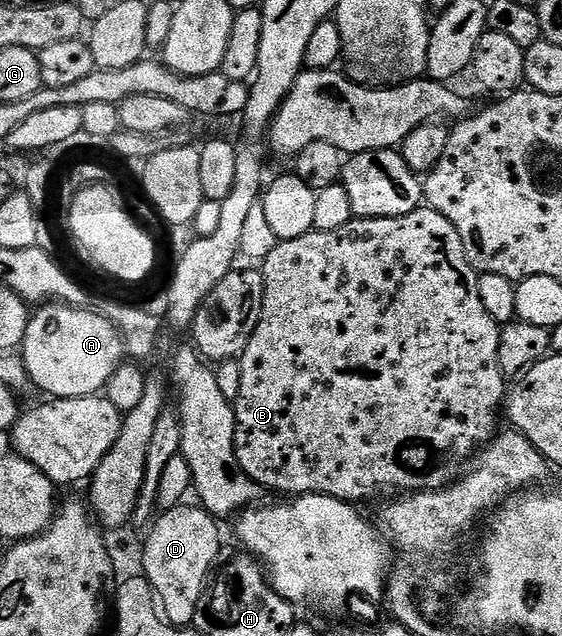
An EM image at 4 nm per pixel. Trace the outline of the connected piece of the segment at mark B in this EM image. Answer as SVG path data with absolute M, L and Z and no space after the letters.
M429 206L393 218L352 218L341 230L312 230L301 238L278 241L262 261L261 271L263 309L243 355L238 357L241 394L233 402L235 453L241 470L264 490L288 492L286 495L291 498L336 496L348 502L371 500L374 496L391 498L408 492L433 492L454 484L472 457L496 435L509 384L499 365L500 325L489 318L481 303L477 291L479 273L465 258L465 246L461 246L461 234L457 234L453 222Z

